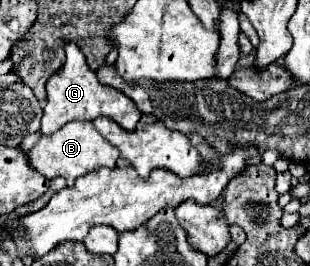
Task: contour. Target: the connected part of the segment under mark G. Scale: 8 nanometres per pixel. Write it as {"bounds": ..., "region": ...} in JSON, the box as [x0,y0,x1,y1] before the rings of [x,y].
{"bounds":[41,42,141,134],"region":[[[75,42],[65,44],[65,64],[47,80],[47,102],[43,108],[43,120],[41,120],[41,134],[51,134],[57,128],[61,128],[67,122],[73,120],[95,120],[97,116],[107,116],[115,120],[125,130],[135,130],[141,112],[129,100],[123,92],[117,92],[115,88],[109,88],[97,80],[97,74],[89,70],[83,52]]]}

